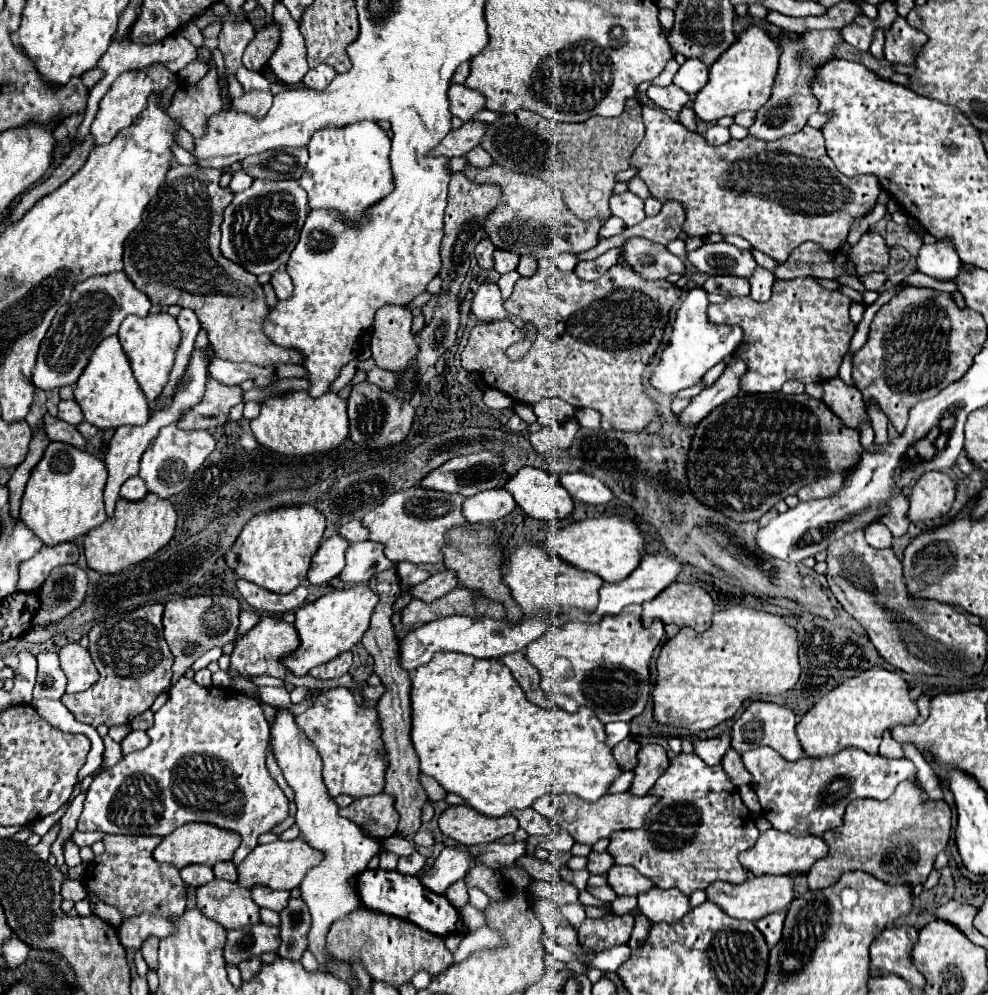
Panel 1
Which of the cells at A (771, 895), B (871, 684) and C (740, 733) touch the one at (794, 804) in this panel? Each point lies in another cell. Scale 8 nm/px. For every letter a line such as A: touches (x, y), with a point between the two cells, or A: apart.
A: apart
B: touches (840, 751)
C: touches (775, 751)

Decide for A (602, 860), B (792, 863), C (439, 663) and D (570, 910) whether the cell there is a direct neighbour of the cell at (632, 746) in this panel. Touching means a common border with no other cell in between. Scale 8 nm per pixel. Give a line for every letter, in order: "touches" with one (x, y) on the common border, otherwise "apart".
A: apart
B: apart
C: touches (615, 759)
D: apart

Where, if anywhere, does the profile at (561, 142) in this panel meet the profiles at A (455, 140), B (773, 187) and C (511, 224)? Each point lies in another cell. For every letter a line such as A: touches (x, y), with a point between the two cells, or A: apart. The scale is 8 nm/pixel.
A: touches (484, 135)
B: touches (643, 136)
C: touches (554, 190)

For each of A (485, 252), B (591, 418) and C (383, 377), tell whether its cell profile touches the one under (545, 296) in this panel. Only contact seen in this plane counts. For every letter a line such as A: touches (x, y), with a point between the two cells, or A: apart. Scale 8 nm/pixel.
A: apart
B: touches (596, 410)
C: apart

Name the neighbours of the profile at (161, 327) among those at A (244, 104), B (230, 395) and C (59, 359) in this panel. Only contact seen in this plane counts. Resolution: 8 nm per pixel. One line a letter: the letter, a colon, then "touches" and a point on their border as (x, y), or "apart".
A: apart
B: apart
C: touches (130, 315)

